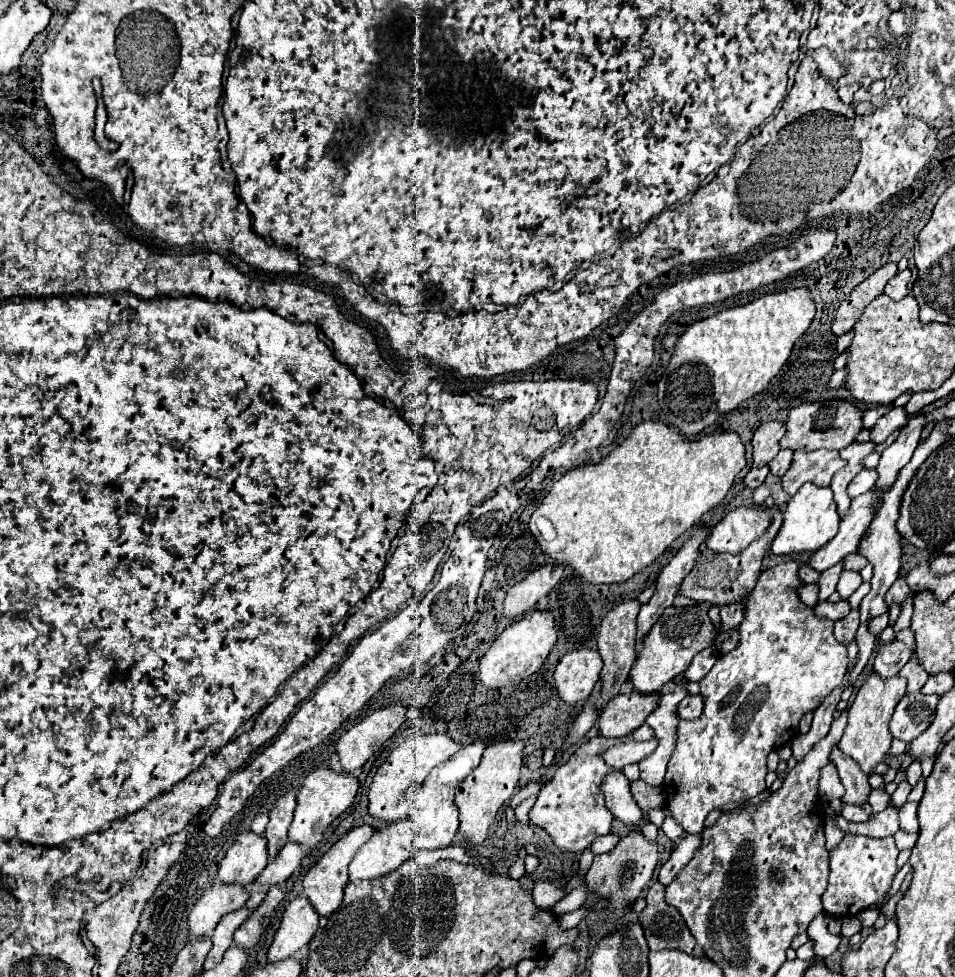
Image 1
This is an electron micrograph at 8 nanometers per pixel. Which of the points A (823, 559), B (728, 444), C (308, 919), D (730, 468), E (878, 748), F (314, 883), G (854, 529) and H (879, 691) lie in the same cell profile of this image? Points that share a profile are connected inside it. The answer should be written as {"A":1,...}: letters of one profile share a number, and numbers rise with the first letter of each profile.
{"A":1,"B":2,"C":3,"D":2,"E":4,"F":5,"G":1,"H":4}

